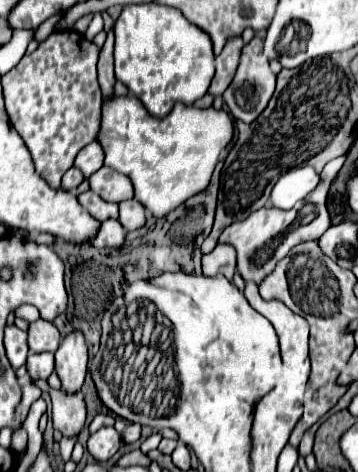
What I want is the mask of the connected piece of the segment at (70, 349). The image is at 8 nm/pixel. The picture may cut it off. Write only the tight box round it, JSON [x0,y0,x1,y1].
[56,332,88,392]

